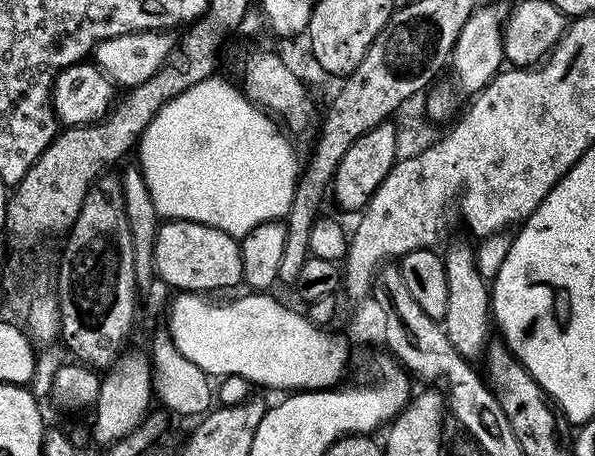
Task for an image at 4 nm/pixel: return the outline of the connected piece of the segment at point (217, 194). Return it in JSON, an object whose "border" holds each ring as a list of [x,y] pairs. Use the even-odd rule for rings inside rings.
{"border":[[[220,76],[186,88],[186,92],[174,96],[174,100],[154,115],[138,138],[138,165],[144,173],[146,188],[150,188],[157,215],[168,220],[181,218],[201,222],[237,240],[258,228],[258,224],[283,219],[294,200],[298,177],[296,154],[283,133],[285,131],[265,111],[253,106],[237,87],[235,90]]]}

